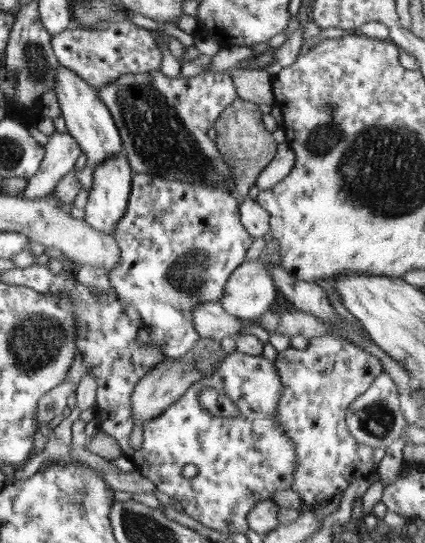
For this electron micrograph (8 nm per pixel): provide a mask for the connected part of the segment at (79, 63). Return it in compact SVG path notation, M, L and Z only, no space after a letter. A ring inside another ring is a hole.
M129 19L117 23L101 21L93 27L83 27L72 21L61 33L50 35L50 41L59 64L81 76L93 88L107 87L107 83L127 73L149 73L161 67L161 50L155 37Z

